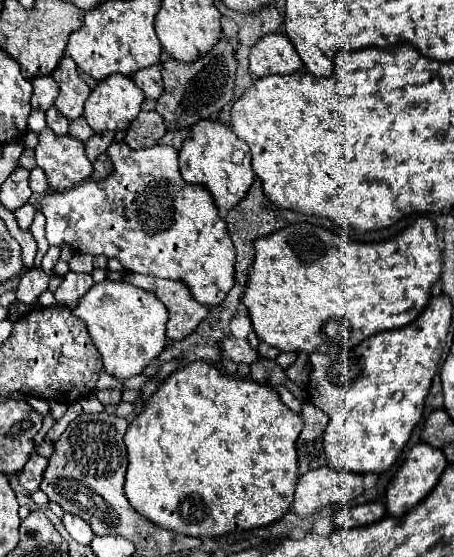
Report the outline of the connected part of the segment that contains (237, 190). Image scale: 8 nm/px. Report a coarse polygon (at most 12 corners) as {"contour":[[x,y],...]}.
{"contour":[[221,121],[193,125],[179,151],[187,183],[219,209],[249,191],[249,147]]}

